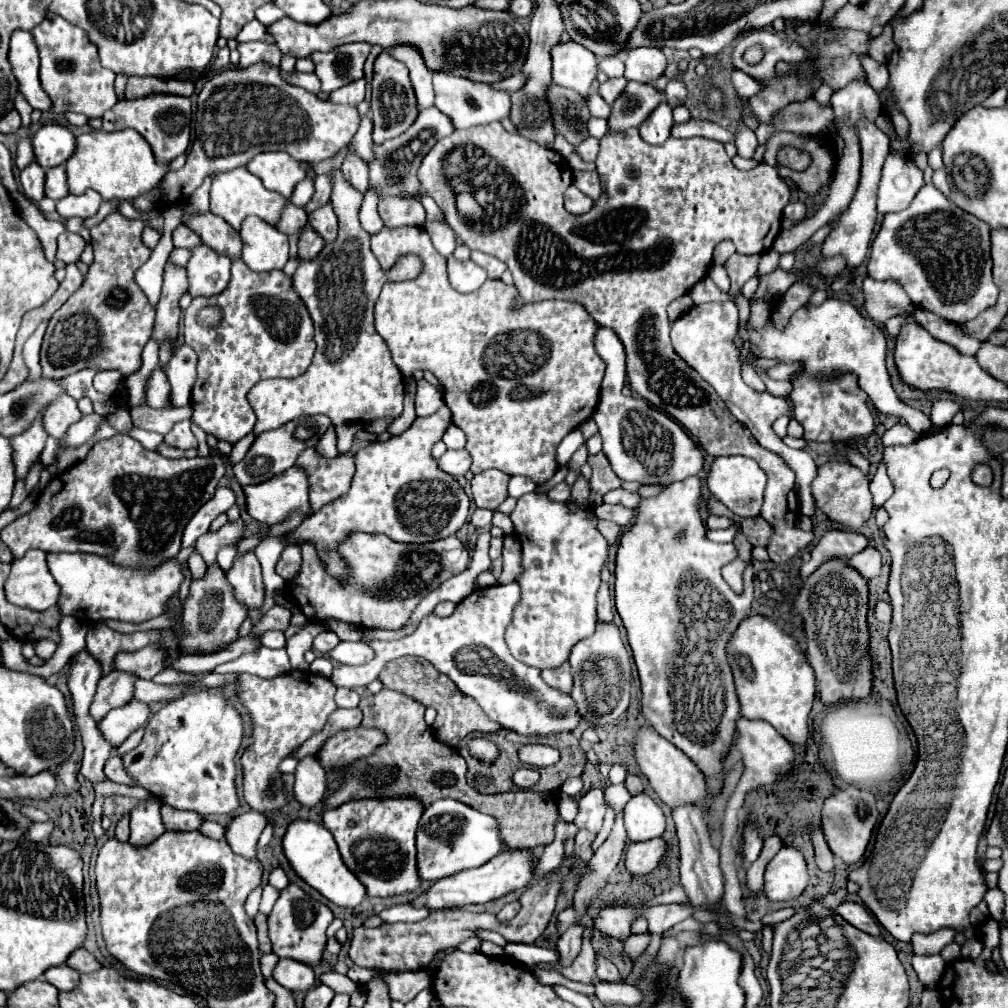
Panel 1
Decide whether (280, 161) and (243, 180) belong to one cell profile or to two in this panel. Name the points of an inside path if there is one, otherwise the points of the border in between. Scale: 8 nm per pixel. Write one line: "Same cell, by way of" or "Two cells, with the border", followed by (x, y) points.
Two cells, with the border (246, 167), (252, 174), (258, 176), (268, 190), (277, 192), (284, 196), (284, 198), (289, 199)

